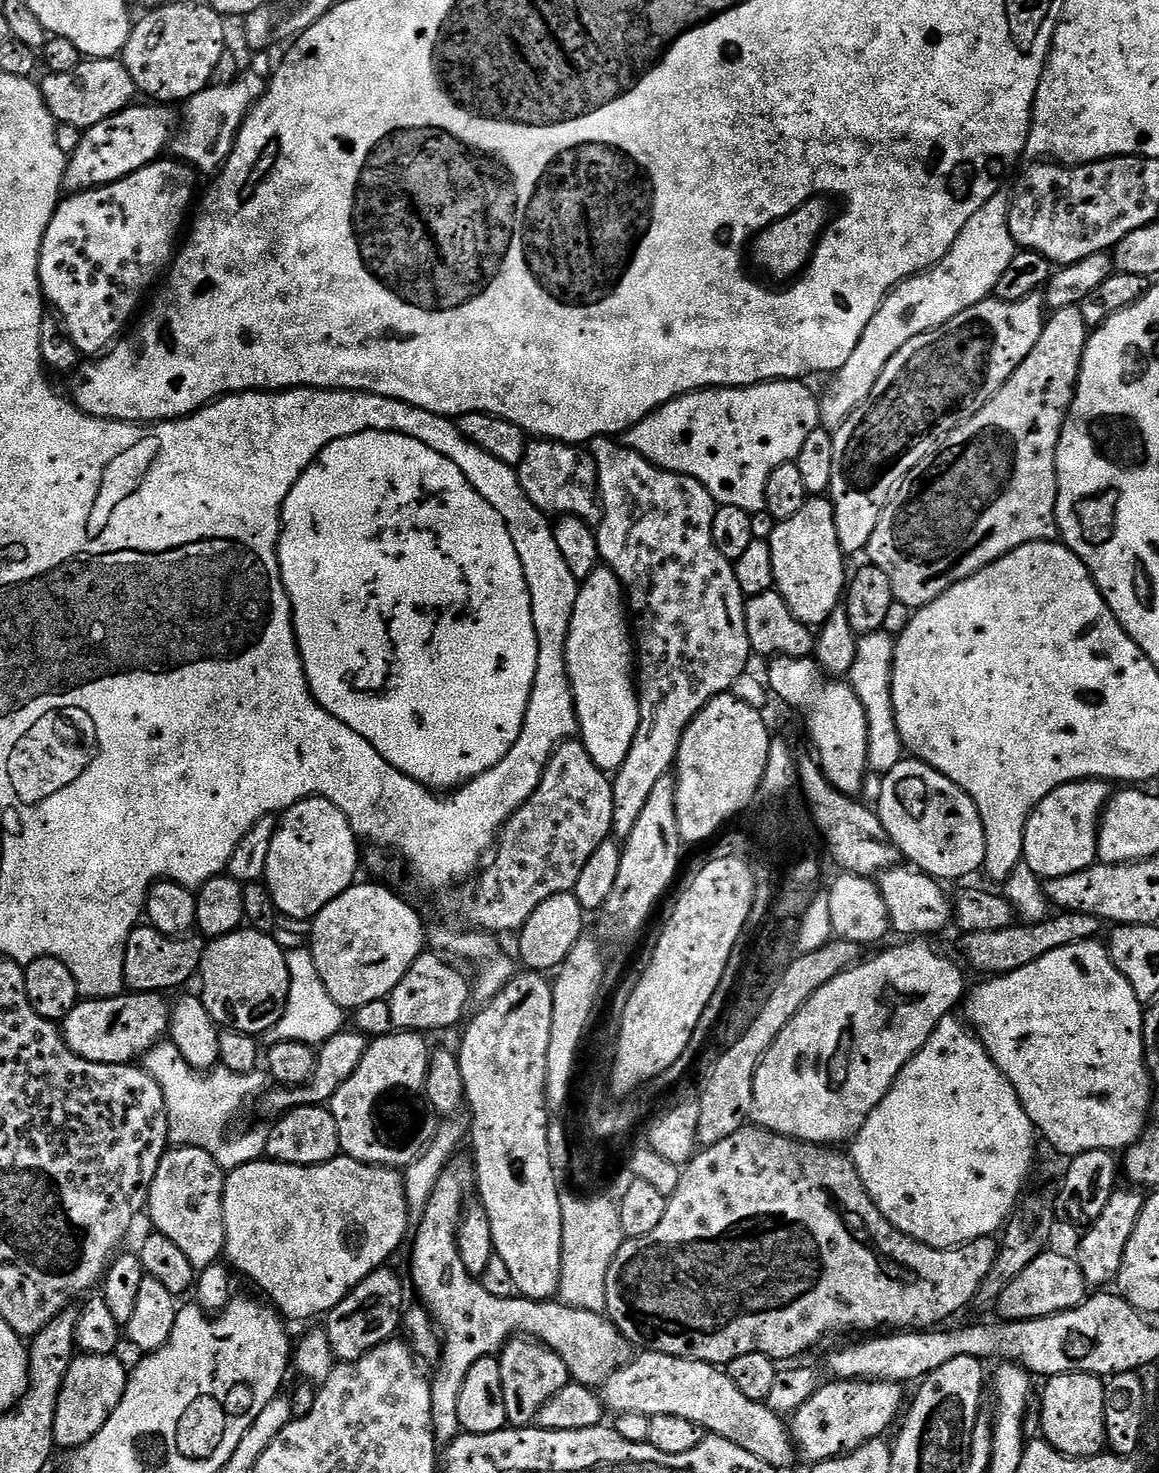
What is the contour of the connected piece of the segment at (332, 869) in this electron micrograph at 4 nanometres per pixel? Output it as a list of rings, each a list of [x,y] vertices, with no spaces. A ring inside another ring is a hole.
[[[309,796],[287,809],[279,817],[276,833],[270,842],[270,854],[266,858],[263,878],[277,913],[281,917],[289,916],[292,920],[311,921],[326,905],[334,902],[334,898],[357,883],[356,867],[361,867],[362,852],[361,849],[356,849],[356,844],[358,845],[358,837],[346,814],[342,814],[342,810],[338,810],[338,806],[334,806],[329,800],[324,800],[321,796]]]

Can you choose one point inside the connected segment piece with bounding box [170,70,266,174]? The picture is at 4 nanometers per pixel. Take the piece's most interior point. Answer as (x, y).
(204, 138)

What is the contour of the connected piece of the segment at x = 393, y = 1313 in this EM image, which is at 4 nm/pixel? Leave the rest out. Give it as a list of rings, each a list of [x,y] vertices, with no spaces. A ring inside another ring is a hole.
[[[391,1267],[375,1268],[358,1286],[326,1313],[326,1331],[332,1354],[337,1361],[357,1360],[374,1350],[379,1344],[393,1339],[401,1331],[402,1313],[405,1311],[404,1284],[391,1272]]]

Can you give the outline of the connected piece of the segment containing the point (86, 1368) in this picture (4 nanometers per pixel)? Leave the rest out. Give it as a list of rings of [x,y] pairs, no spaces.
[[[77,1355],[73,1359],[70,1370],[62,1382],[62,1390],[58,1394],[58,1406],[54,1410],[54,1434],[52,1439],[57,1449],[71,1450],[80,1448],[114,1414],[118,1402],[122,1402],[122,1394],[128,1385],[129,1369],[119,1360],[119,1355],[86,1356]]]

